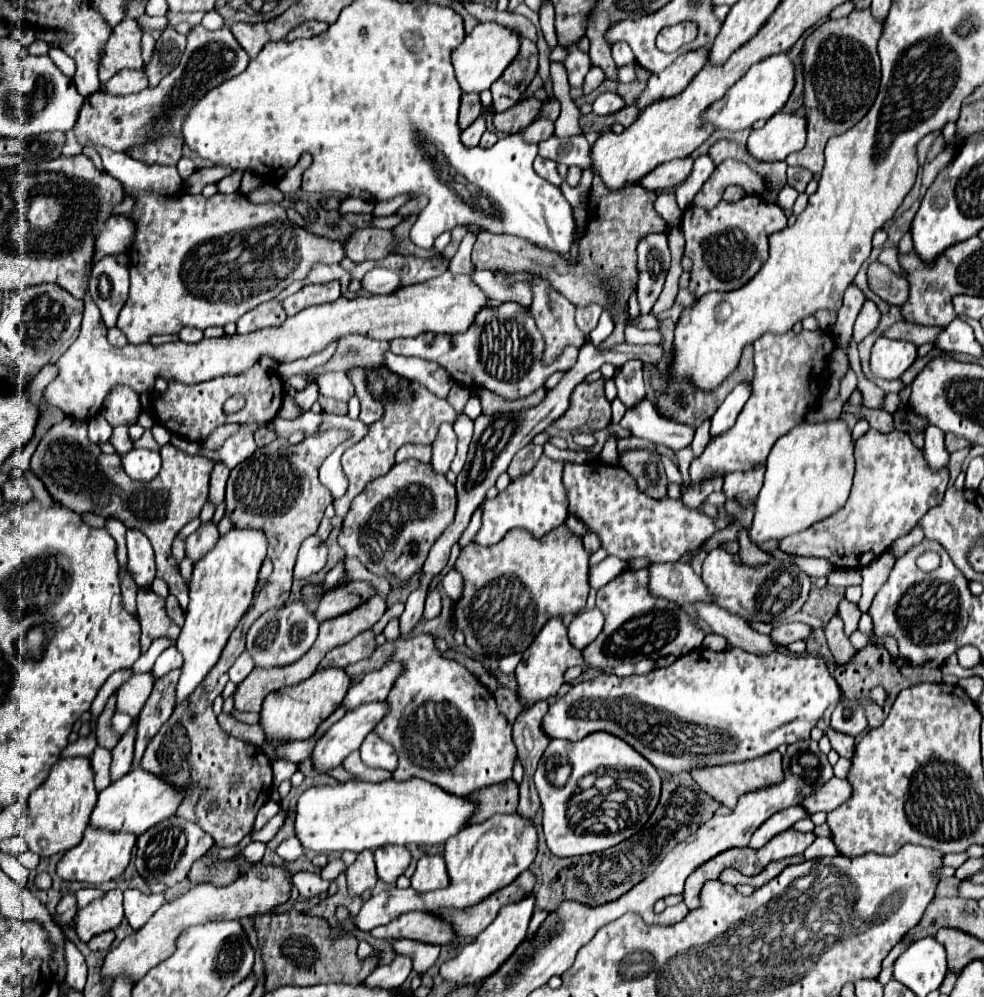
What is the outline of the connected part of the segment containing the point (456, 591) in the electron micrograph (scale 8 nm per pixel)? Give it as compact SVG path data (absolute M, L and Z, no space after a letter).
M456 569L448 571L448 575L446 575L444 579L440 579L440 583L442 583L442 587L444 587L444 591L448 593L448 597L450 597L450 599L456 599L456 601L460 601L460 599L462 599L464 579L462 579L462 575L460 575Z

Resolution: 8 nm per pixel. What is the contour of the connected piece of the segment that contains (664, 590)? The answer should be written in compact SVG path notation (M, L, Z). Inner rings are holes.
M658 563L650 565L650 591L656 597L684 603L714 603L704 581L688 563Z

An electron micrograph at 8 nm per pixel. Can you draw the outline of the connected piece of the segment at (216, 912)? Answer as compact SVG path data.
M258 863L246 873L242 873L234 883L230 885L212 885L212 883L200 883L192 887L186 895L180 899L174 899L170 903L164 903L152 917L150 921L134 931L130 937L126 937L116 949L112 949L106 955L102 975L106 981L112 981L116 975L126 973L132 977L132 981L142 979L152 967L162 963L166 957L170 957L176 951L176 939L178 935L192 927L192 925L202 925L218 919L240 919L240 917L252 917L252 915L262 915L274 911L278 905L286 903L290 899L292 891L292 875L284 867L274 867L274 865L264 865Z

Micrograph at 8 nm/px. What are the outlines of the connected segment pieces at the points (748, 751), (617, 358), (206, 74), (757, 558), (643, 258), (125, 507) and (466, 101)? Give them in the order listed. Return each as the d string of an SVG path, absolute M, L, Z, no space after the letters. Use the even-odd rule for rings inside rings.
M734 647L732 651L720 651L714 653L710 649L694 649L692 653L678 657L674 665L664 667L664 669L654 669L646 675L630 675L630 677L616 677L616 675L596 675L590 681L582 681L578 685L574 685L564 697L560 697L556 703L550 705L548 713L542 719L542 731L544 735L548 735L550 739L566 739L566 741L580 741L590 733L596 731L606 731L612 733L620 739L624 739L630 747L634 747L642 757L646 757L656 769L662 769L666 773L686 773L694 767L714 767L714 765L726 765L726 763L740 763L740 761L750 761L756 757L762 757L770 751L774 751L780 745L790 745L802 739L810 737L812 727L816 725L816 721L824 715L824 711L828 709L830 703L838 703L840 701L840 687L836 683L836 679L830 675L826 663L822 657L814 657L814 655L784 655L784 653L768 653L768 655L754 655L754 653L746 653L738 647Z
M584 343L580 347L580 355L578 355L578 361L576 365L566 371L566 375L560 379L560 383L550 389L544 397L544 401L536 407L530 407L530 409L524 409L524 411L516 411L516 413L504 413L504 415L480 415L476 421L474 421L474 437L472 437L472 443L470 443L470 451L468 451L468 459L466 459L466 465L464 469L460 471L458 475L458 481L456 481L456 493L458 493L458 511L456 511L456 519L448 525L448 529L440 535L440 539L432 545L430 549L430 555L422 567L422 579L420 579L420 587L416 591L410 593L408 601L406 601L406 611L402 613L400 617L400 633L406 635L414 629L414 625L420 621L422 617L422 611L424 611L424 601L426 601L426 595L428 595L428 587L432 583L432 579L446 567L448 563L448 557L450 557L450 549L454 543L458 543L462 531L468 527L470 523L470 517L472 513L480 507L480 503L484 501L484 495L490 487L494 487L496 479L500 473L504 473L512 461L512 457L522 449L526 447L528 443L532 443L532 439L538 435L538 433L544 433L556 419L560 419L566 409L570 407L570 393L574 391L574 387L578 383L582 383L586 379L586 375L590 375L592 371L598 371L604 363L612 363L614 367L622 367L624 363L628 363L630 359L638 359L642 363L658 363L660 359L664 357L664 351L662 347L658 345L630 345L630 343L622 343L622 345L614 345L614 347L608 347L608 349L596 349L596 347L590 347L590 343Z
M196 25L192 33L188 35L188 45L178 67L172 69L158 83L158 87L148 87L142 93L124 95L124 97L108 95L102 91L90 95L82 105L74 133L82 145L92 141L112 151L126 151L138 143L148 141L150 137L154 139L158 137L160 129L166 133L170 131L178 133L180 123L190 111L190 107L198 99L202 99L210 89L232 79L234 75L240 75L248 67L248 63L250 63L248 53L240 47L240 43L234 39L228 27L218 29L218 33L210 33L202 25ZM174 103L178 105L176 109L172 109ZM160 117L162 117L164 127L160 125Z
M740 531L738 543L740 543L740 559L746 561L748 565L756 565L756 563L762 565L762 563L768 563L768 561L770 561L770 555L768 555L768 553L764 553L764 551L758 549L754 543L750 543L746 531Z
M648 235L638 247L638 303L642 313L650 313L658 295L662 293L664 279L670 267L670 251L666 235Z
M62 419L60 423L56 423L46 437L40 441L36 453L32 455L32 463L30 469L32 473L44 483L48 495L60 505L66 507L74 513L96 513L104 519L114 517L120 519L126 529L140 529L152 543L154 551L156 551L156 569L158 569L158 577L164 579L170 587L170 593L178 599L182 611L186 611L188 605L188 585L180 575L178 563L172 557L172 541L176 539L178 531L192 519L196 519L200 515L200 509L204 505L204 501L208 499L208 483L210 483L210 473L212 473L212 461L208 461L206 457L192 457L192 455L184 455L180 449L166 445L160 449L162 453L162 469L160 473L148 481L148 483L138 483L132 481L124 471L122 471L122 463L118 455L104 455L100 451L98 445L88 441L88 425L80 419Z
M464 93L462 95L462 105L460 105L460 115L458 115L458 127L464 131L466 127L470 127L476 117L480 115L480 95L478 93Z

